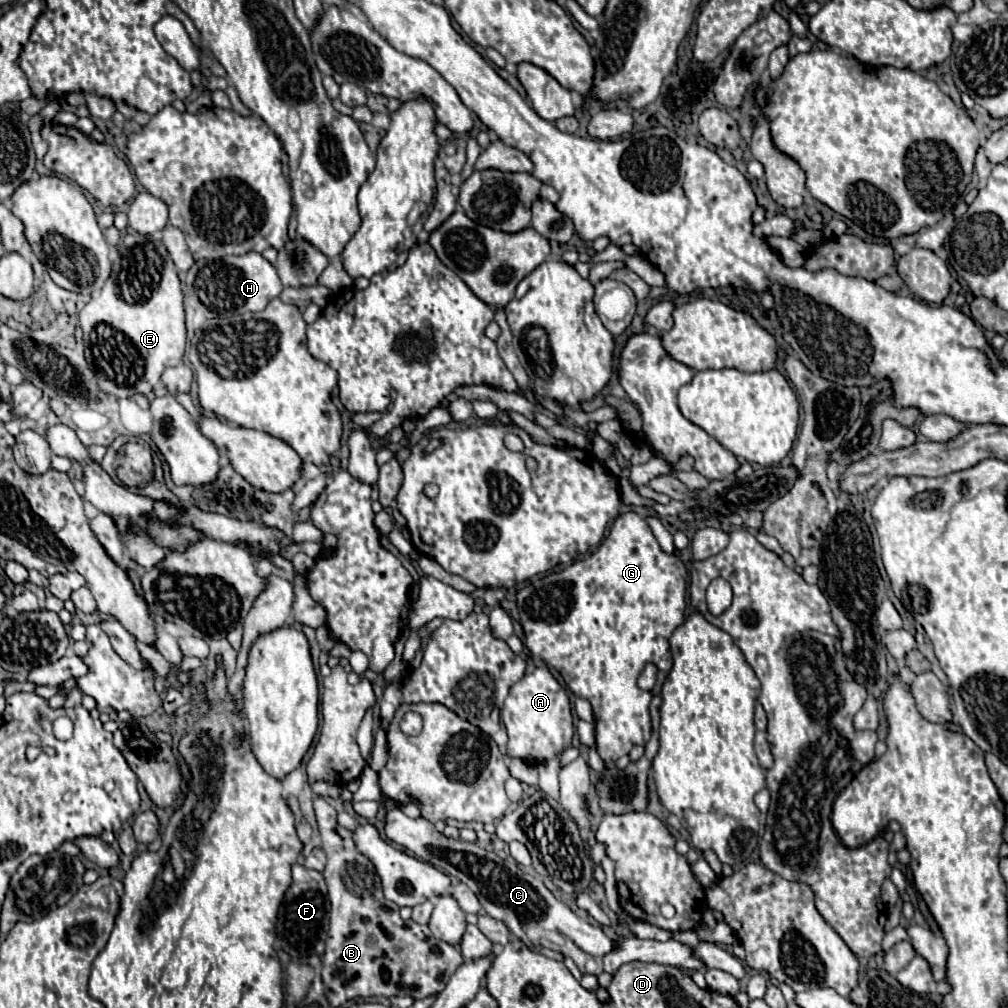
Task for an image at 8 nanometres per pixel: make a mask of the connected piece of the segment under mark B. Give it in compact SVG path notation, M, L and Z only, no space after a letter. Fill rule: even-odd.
M315 797L313 807L323 851L327 853L323 877L331 901L327 947L321 955L321 977L329 1005L341 1007L359 997L391 999L409 995L413 999L425 999L429 995L439 995L453 971L463 963L461 951L435 939L427 925L419 925L413 919L403 921L399 917L399 907L383 897L381 879L373 863L355 849L351 831L337 823L337 811L323 797Z

